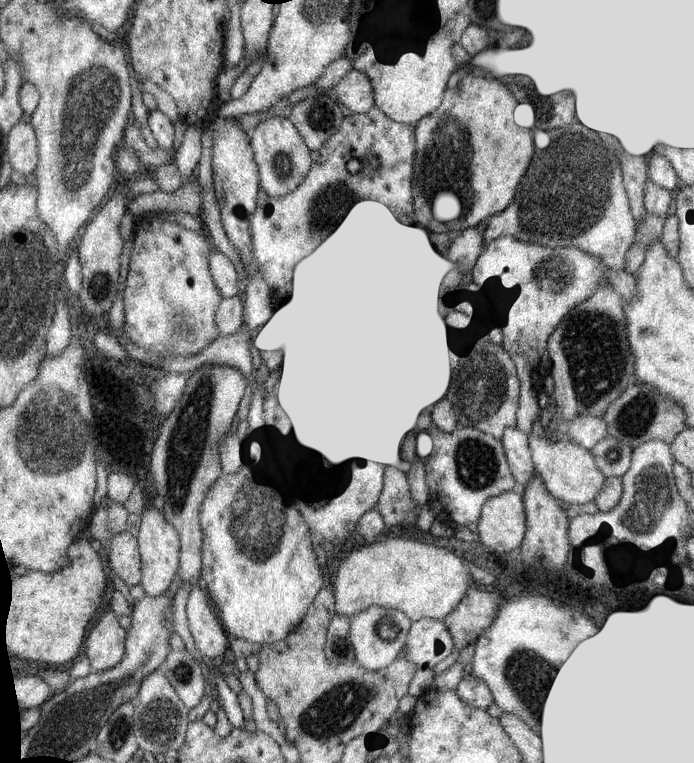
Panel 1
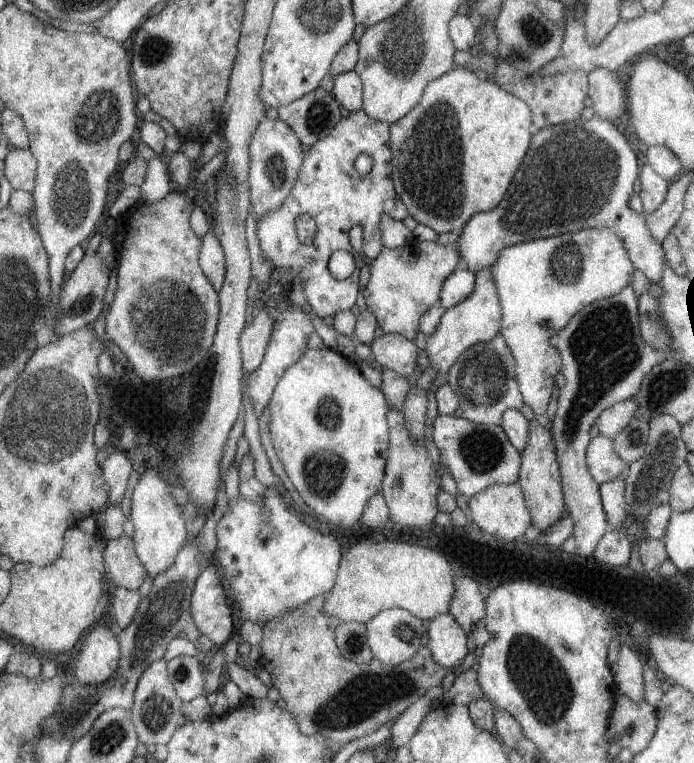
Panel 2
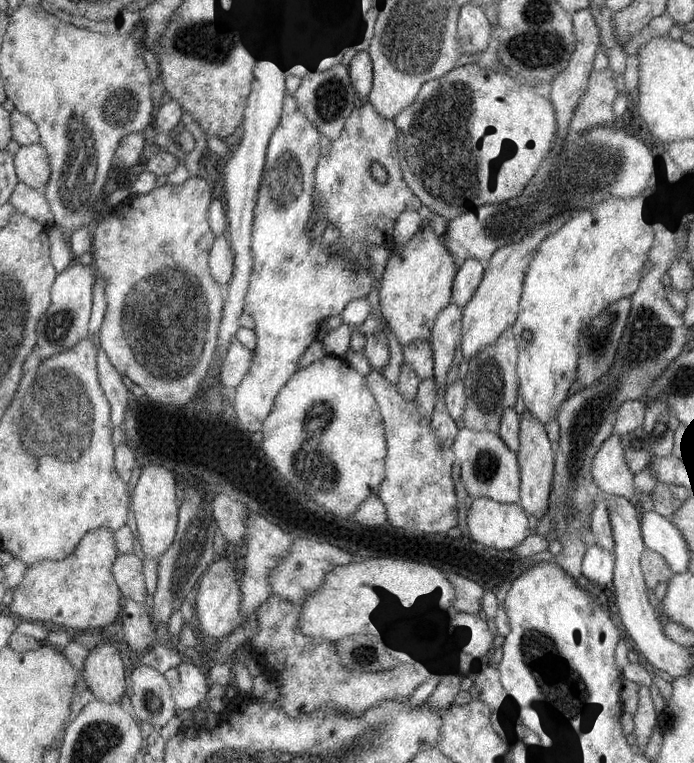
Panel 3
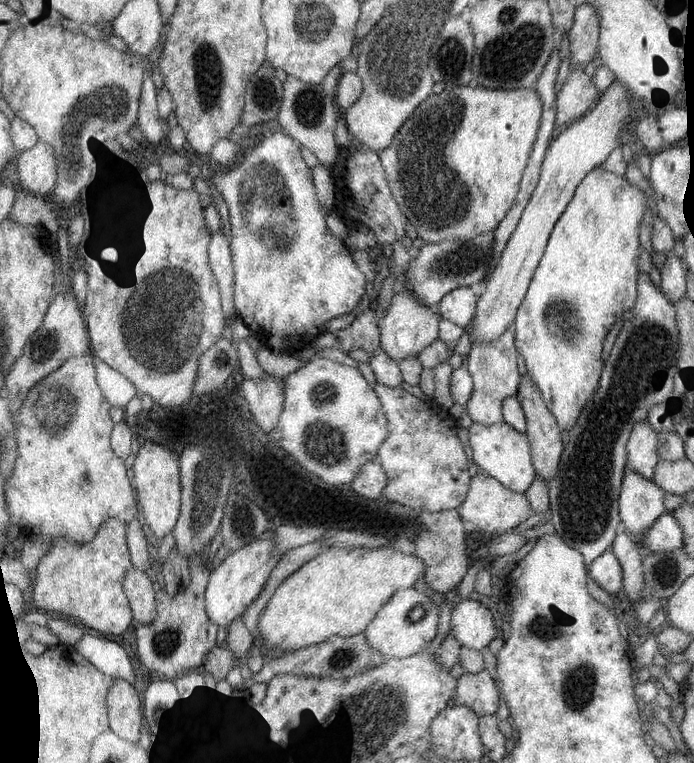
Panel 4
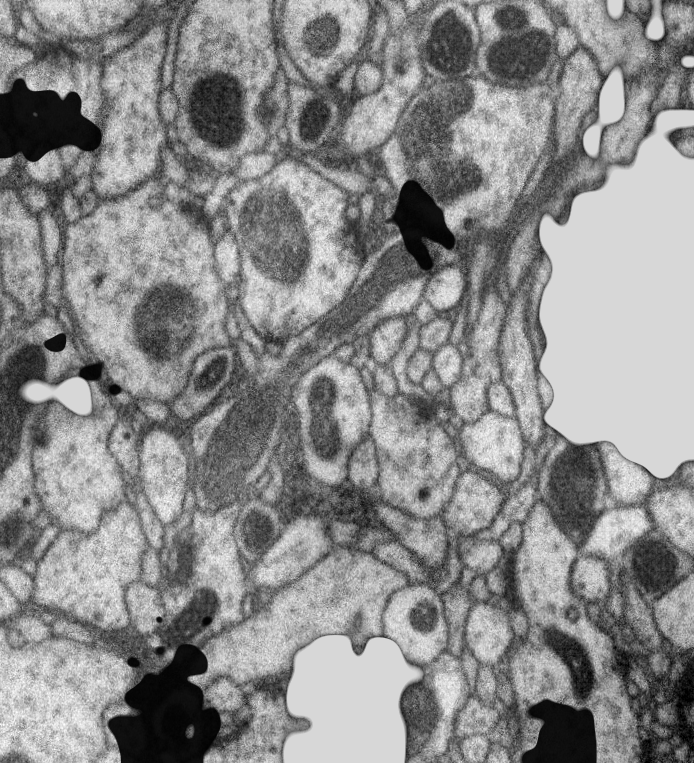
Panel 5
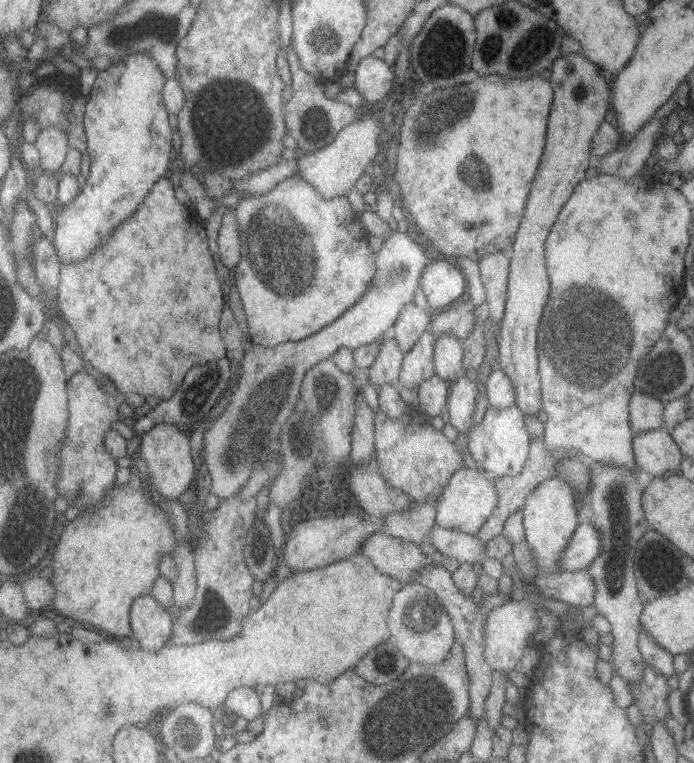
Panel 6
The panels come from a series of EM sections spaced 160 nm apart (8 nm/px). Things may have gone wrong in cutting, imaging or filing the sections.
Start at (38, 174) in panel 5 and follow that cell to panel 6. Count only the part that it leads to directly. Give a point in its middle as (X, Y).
(54, 144)

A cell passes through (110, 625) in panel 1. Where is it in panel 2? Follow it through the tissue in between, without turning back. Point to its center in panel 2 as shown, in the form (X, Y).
(99, 663)

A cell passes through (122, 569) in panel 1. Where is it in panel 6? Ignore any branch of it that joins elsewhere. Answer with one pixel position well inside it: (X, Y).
(152, 625)

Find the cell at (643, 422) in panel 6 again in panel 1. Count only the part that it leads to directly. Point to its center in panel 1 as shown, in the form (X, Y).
(570, 473)

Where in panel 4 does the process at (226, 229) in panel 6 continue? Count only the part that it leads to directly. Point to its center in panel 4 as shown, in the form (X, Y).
(221, 255)

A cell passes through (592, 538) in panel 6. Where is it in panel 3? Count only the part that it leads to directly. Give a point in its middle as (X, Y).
(659, 535)

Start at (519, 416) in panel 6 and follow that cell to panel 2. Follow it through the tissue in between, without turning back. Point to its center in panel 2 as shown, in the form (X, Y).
(477, 455)

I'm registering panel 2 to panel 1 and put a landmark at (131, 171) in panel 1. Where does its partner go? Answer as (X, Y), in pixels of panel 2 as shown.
(127, 184)

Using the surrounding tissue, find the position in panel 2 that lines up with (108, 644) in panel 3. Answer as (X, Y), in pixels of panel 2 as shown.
(106, 650)

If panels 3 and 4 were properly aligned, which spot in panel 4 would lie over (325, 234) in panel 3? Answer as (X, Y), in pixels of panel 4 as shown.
(313, 242)

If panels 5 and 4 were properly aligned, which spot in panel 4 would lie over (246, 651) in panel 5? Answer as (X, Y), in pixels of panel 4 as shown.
(227, 661)

